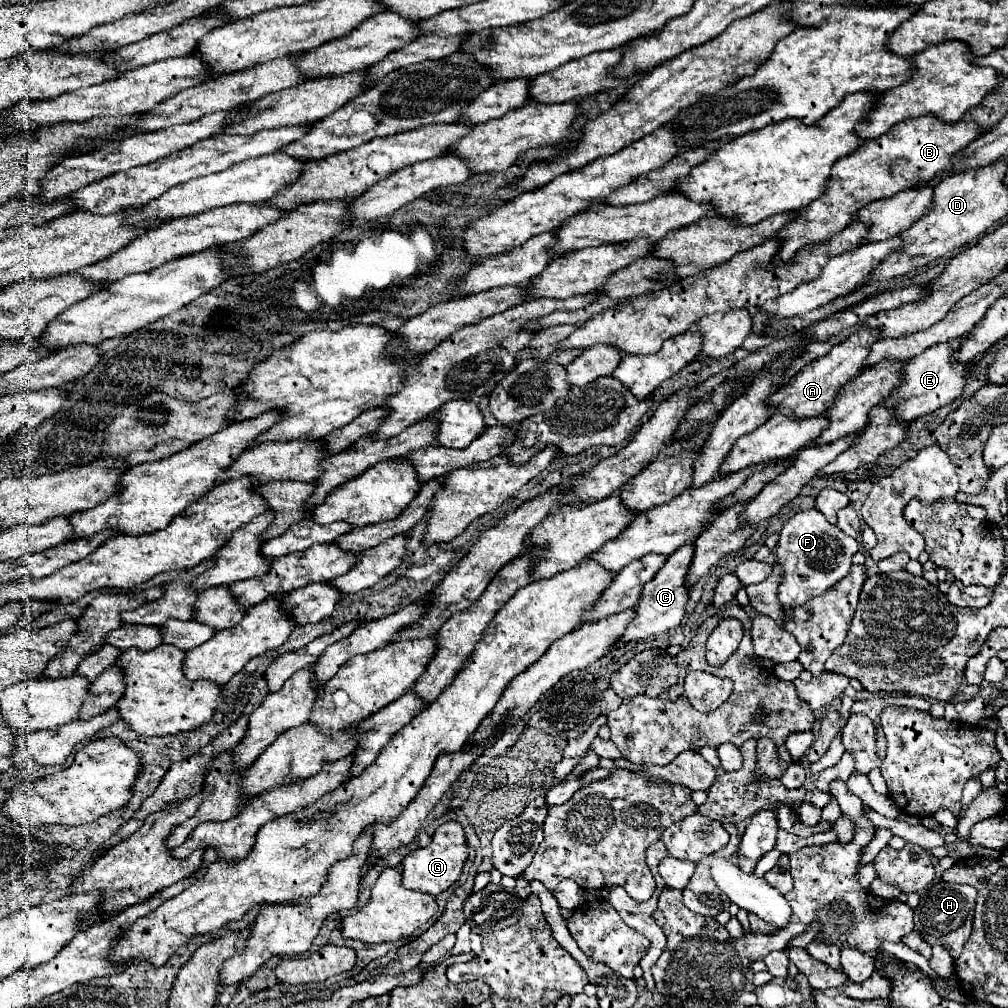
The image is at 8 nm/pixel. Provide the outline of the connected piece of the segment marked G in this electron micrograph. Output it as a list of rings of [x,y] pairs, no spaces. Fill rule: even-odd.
[[[459,822],[441,824],[427,848],[411,850],[403,858],[403,886],[417,892],[427,892],[431,896],[439,896],[459,878],[465,860],[467,860],[467,842],[461,824]]]

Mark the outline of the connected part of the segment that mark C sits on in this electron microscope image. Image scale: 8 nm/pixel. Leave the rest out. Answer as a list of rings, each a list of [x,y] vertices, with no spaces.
[[[683,544],[683,548],[679,548],[679,552],[673,552],[665,566],[655,574],[655,578],[651,582],[645,584],[643,588],[643,596],[637,604],[637,618],[627,626],[623,638],[617,642],[617,646],[631,642],[631,640],[643,640],[647,636],[655,636],[655,634],[663,634],[675,626],[681,624],[683,616],[685,616],[685,608],[689,602],[689,592],[691,588],[687,588],[685,580],[687,580],[687,568],[691,568],[691,556],[695,554],[695,546],[693,544]]]

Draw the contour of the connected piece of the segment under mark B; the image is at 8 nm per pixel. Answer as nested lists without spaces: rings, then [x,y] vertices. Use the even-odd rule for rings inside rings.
[[[917,116],[895,124],[891,132],[875,140],[863,142],[863,148],[835,164],[825,194],[803,208],[797,220],[779,230],[777,236],[783,240],[783,244],[779,248],[777,262],[789,262],[803,246],[817,246],[831,240],[831,236],[847,228],[847,224],[853,222],[855,214],[873,200],[893,196],[901,190],[915,188],[919,182],[929,182],[941,176],[943,172],[947,172],[947,168],[951,168],[951,164],[955,164],[959,152],[965,150],[967,144],[971,144],[975,138],[979,138],[979,134],[983,134],[983,128],[977,122],[959,120],[947,124],[943,120],[937,120],[937,116]]]

